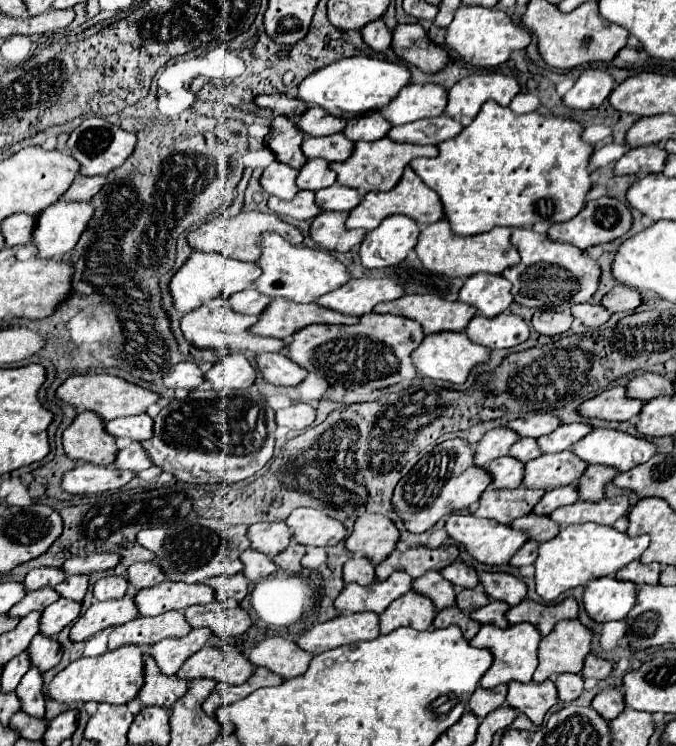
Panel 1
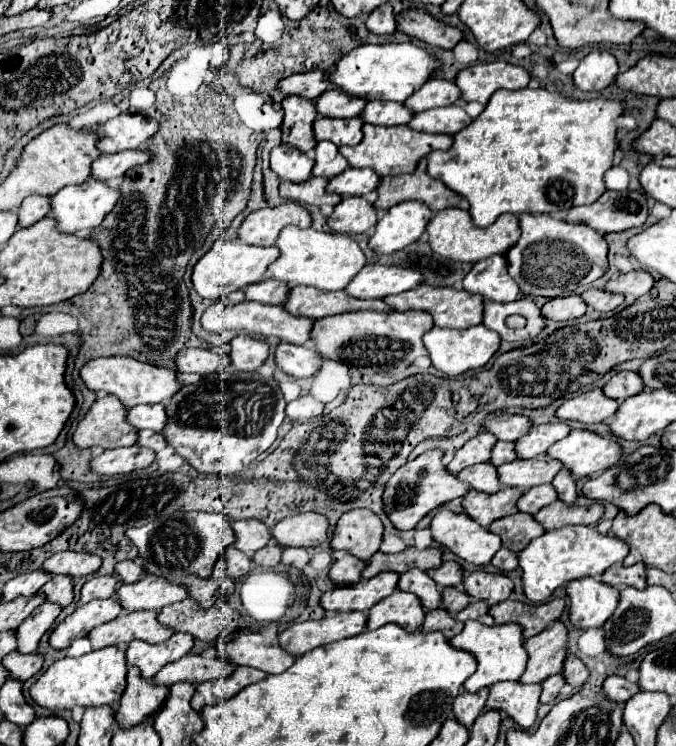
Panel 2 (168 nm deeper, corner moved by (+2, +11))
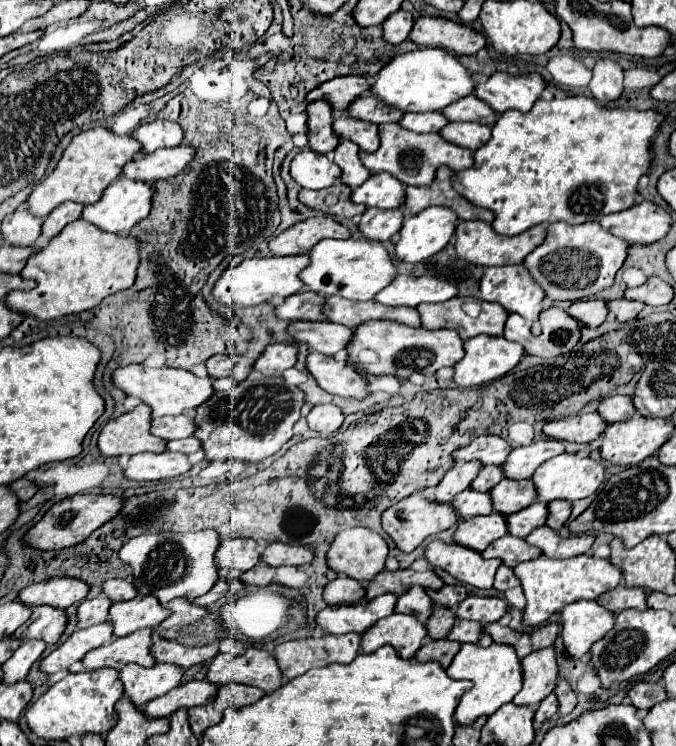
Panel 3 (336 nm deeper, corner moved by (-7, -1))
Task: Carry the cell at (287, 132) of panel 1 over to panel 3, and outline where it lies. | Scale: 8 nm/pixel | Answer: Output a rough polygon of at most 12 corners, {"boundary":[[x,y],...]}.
{"boundary":[[331,104],[307,106],[311,150],[327,154],[339,146]]}

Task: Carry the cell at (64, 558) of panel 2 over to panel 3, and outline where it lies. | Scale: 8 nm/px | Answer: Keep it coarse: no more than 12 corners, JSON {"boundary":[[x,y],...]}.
{"boundary":[[49,578],[19,592],[19,602],[67,610],[89,586],[77,578]]}

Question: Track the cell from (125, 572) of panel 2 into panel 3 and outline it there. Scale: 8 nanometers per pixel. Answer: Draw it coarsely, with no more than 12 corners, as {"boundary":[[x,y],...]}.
{"boundary":[[105,580],[101,592],[113,602],[137,596],[131,580]]}

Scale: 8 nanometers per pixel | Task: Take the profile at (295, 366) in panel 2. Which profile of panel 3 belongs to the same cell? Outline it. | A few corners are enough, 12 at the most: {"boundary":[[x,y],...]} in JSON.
{"boundary":[[311,352],[307,370],[331,394],[369,396],[365,376],[349,362]]}

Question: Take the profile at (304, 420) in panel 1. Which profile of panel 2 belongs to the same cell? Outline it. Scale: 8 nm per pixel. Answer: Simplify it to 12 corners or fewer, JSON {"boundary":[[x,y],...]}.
{"boundary":[[312,396],[286,404],[286,416],[300,422],[320,416],[324,406]]}

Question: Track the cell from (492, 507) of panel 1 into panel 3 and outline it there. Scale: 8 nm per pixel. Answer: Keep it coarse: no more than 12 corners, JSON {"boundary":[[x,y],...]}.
{"boundary":[[497,512],[461,520],[453,542],[481,552],[507,534]]}

